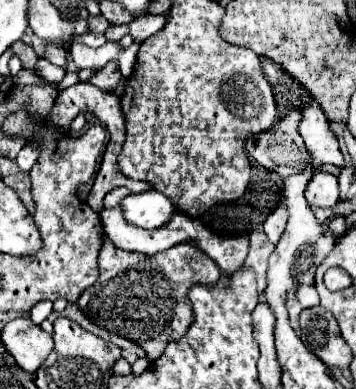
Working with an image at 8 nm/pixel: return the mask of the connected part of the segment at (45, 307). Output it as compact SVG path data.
M42 301L42 303L36 303L34 309L30 309L30 317L36 325L40 325L44 319L48 319L48 315L52 313L52 301Z

